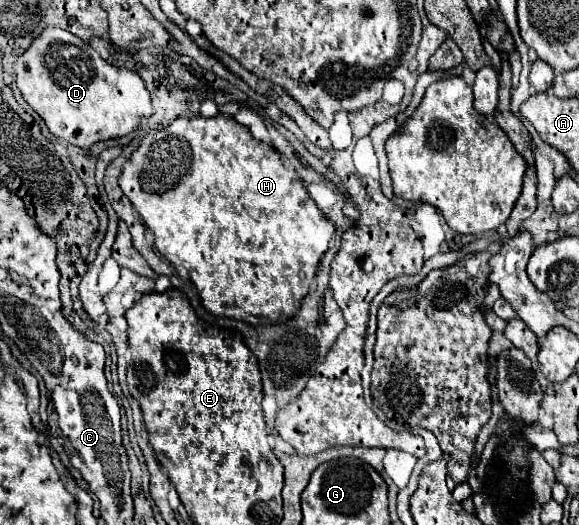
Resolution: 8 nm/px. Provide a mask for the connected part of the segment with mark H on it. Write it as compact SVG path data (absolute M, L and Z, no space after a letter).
M217 114L213 118L203 118L203 116L193 116L193 118L177 118L171 122L171 126L167 130L157 130L147 134L139 148L133 152L133 156L129 158L129 162L125 162L123 172L119 176L119 186L123 188L125 196L131 200L131 204L135 206L135 210L141 214L145 226L155 234L155 248L175 266L183 266L189 274L189 278L193 280L199 296L201 296L201 304L213 316L225 316L225 318L233 318L233 320L241 320L247 322L251 326L267 326L267 324L283 324L289 318L293 318L299 308L303 298L307 296L311 282L315 278L317 266L321 256L327 252L331 236L335 234L335 226L325 218L325 214L315 206L315 202L309 198L303 182L299 180L297 172L293 168L287 168L281 162L281 156L277 150L273 150L271 146L267 146L265 142L257 142L251 132L241 126L235 118L231 116L223 116Z

